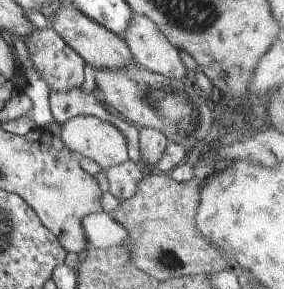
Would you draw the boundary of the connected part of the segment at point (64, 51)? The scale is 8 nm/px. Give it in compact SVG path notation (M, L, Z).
M34 28L23 41L34 71L51 91L80 88L84 61L50 28Z

